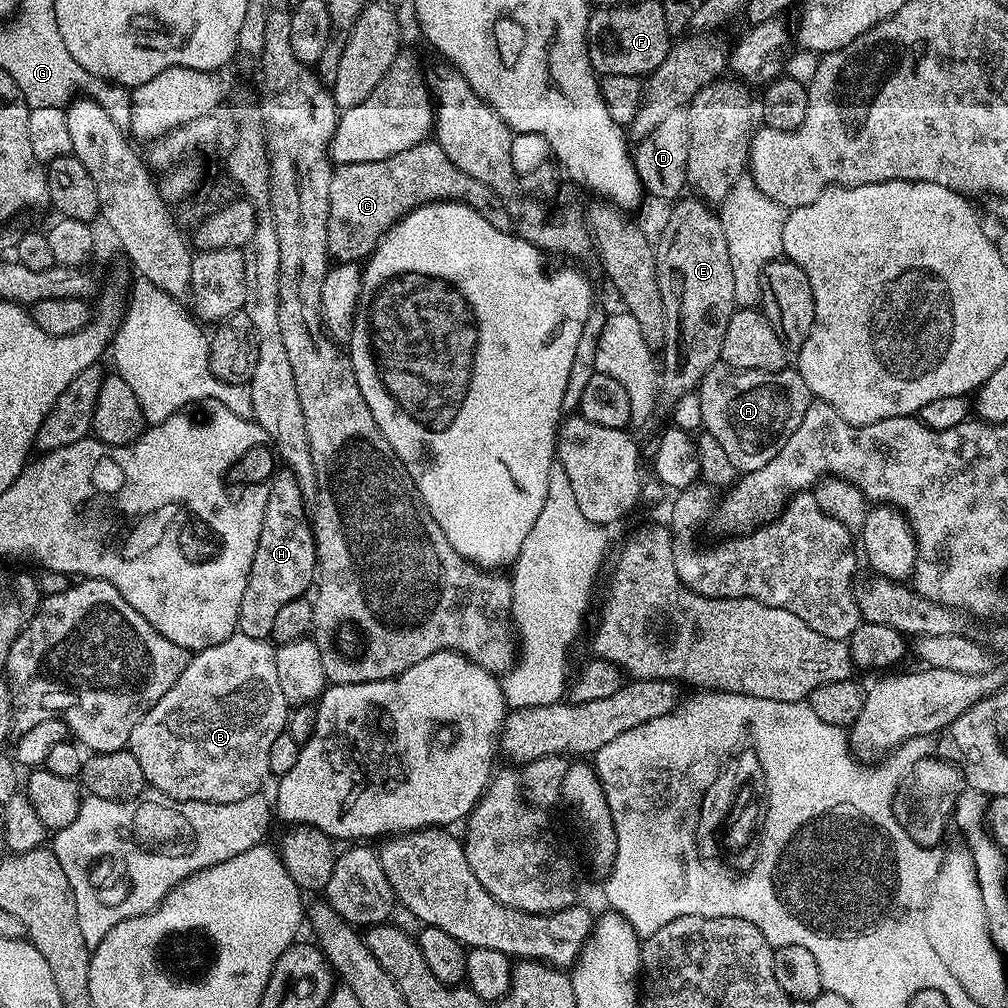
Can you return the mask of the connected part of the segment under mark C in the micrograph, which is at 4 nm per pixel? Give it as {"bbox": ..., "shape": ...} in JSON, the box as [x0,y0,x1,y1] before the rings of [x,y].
{"bbox":[326,142,514,262],"shape":[[[425,142],[418,146],[410,146],[410,150],[402,150],[390,158],[382,158],[378,162],[358,162],[357,164],[341,164],[335,169],[330,178],[328,190],[328,225],[326,226],[326,238],[328,239],[328,254],[336,262],[360,262],[372,255],[380,238],[386,235],[396,221],[401,220],[406,214],[410,214],[415,208],[423,204],[442,204],[455,202],[470,206],[494,230],[512,232],[514,222],[508,217],[507,207],[494,195],[492,189],[487,188],[476,178],[470,178],[470,174],[462,174],[450,158],[442,150],[442,146],[435,142]]]}

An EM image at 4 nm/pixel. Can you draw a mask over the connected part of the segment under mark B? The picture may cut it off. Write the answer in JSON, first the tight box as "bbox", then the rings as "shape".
{"bbox":[127,634,289,802],"shape":[[[237,634],[218,646],[199,649],[189,659],[174,686],[134,726],[127,747],[138,758],[145,781],[153,784],[161,797],[169,796],[172,802],[238,802],[257,795],[264,779],[269,779],[270,745],[274,738],[285,735],[289,711],[288,699],[278,686],[276,648],[268,640]]]}

